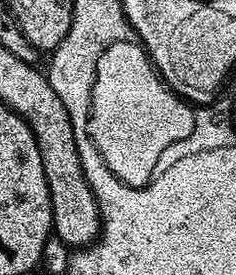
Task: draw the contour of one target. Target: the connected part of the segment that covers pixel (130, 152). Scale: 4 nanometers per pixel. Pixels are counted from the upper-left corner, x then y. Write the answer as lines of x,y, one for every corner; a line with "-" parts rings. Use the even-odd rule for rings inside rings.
113,42
97,61
95,76
99,76
99,69
105,76
103,70
111,66
113,94
109,116
113,118
113,148
95,148
95,152
103,156
106,171
118,185
143,190
150,188
149,174
157,174
157,170
161,170
161,150
165,150
165,158
169,158
169,150
173,150
173,158
169,158
169,162
177,162
177,138
173,138
173,134
177,134
177,114
173,114
173,106
165,106
165,102
173,102
173,91
159,77
153,59
143,56
140,45
129,45
-
137,118
141,118
141,130
145,130
145,118
149,118
149,146
141,146
141,162
137,162
-
145,154
149,154
149,162
145,162

